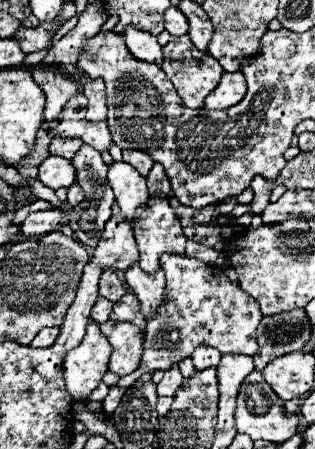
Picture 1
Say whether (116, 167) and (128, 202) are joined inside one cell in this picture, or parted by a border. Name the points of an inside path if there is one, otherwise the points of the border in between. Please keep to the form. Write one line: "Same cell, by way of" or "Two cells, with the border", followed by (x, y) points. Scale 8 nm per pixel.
Same cell, by way of (121, 185)

